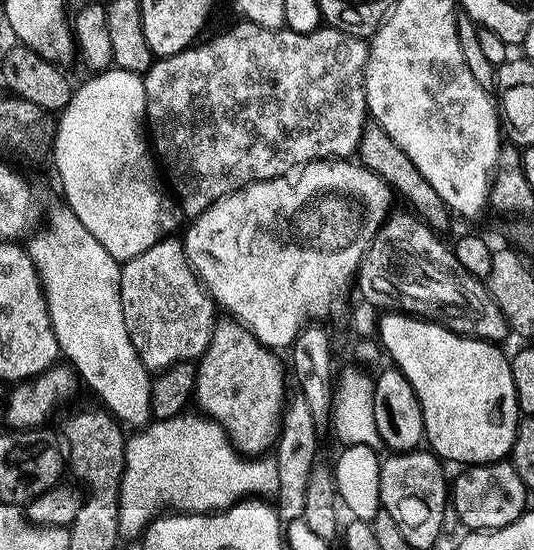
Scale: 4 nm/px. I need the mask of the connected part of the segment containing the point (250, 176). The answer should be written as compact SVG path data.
M240 21L233 31L228 31L225 35L210 40L209 43L203 43L193 45L188 50L169 59L156 59L147 74L143 76L146 105L148 106L146 127L150 132L150 143L163 174L165 176L168 174L168 179L172 182L171 194L179 204L181 212L189 220L206 213L215 203L222 201L228 195L233 195L235 191L242 190L243 187L274 181L278 177L289 175L291 171L306 166L307 163L329 159L348 161L359 152L364 128L370 119L366 85L364 84L364 70L369 48L369 44L365 40L336 31L329 26L314 33L294 33L287 29L271 31L247 21Z

